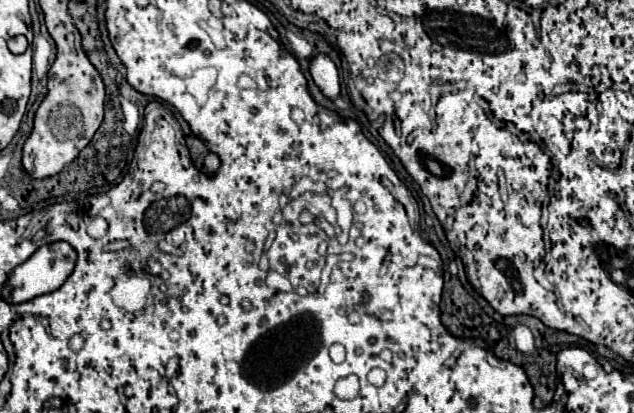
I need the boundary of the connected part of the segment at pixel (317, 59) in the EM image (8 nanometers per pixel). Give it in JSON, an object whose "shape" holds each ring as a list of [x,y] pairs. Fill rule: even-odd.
{"shape":[[[318,54],[312,58],[312,64],[310,64],[310,74],[314,78],[314,82],[320,86],[320,90],[336,100],[338,98],[338,92],[340,92],[340,82],[338,82],[338,70],[334,66],[334,62],[324,56],[324,54]]]}

